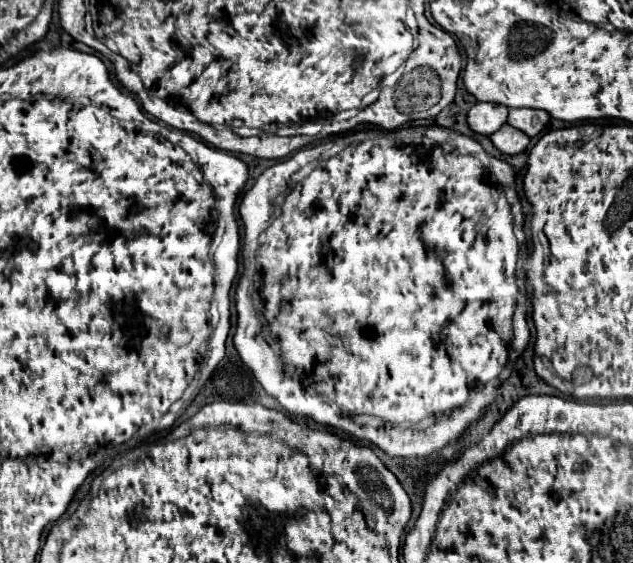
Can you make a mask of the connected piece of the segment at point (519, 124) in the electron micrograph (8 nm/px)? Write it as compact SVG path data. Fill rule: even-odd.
M511 109L507 123L521 129L529 137L535 137L549 123L549 119L549 113L545 113L543 109Z

